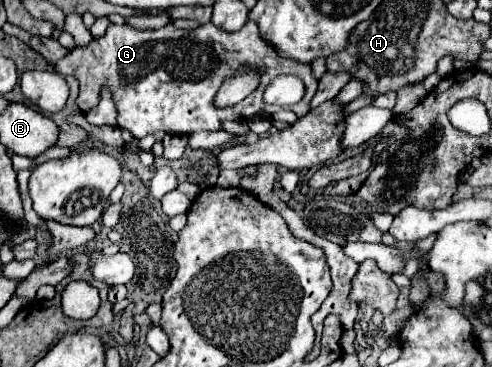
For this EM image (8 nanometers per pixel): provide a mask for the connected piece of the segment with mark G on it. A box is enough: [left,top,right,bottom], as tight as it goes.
[56,22,318,140]

